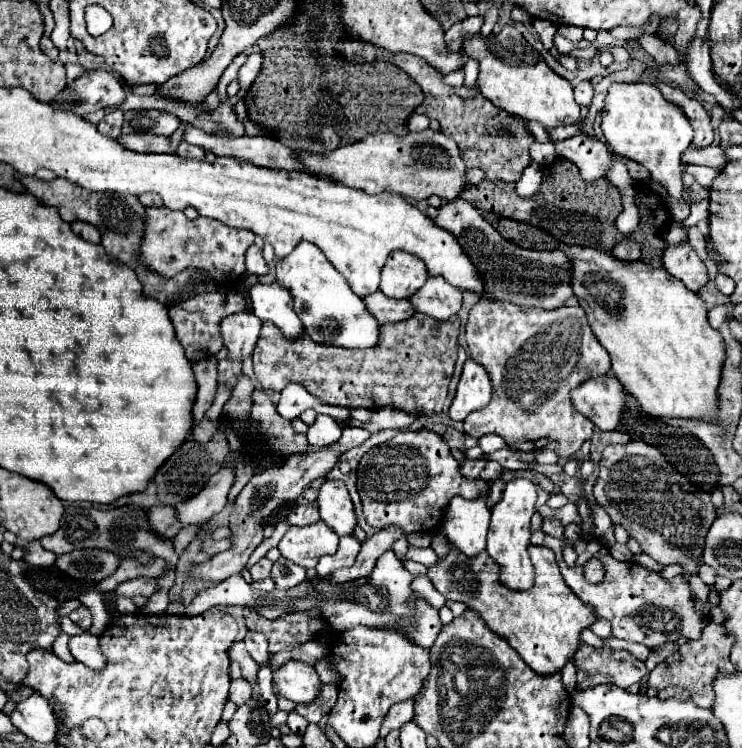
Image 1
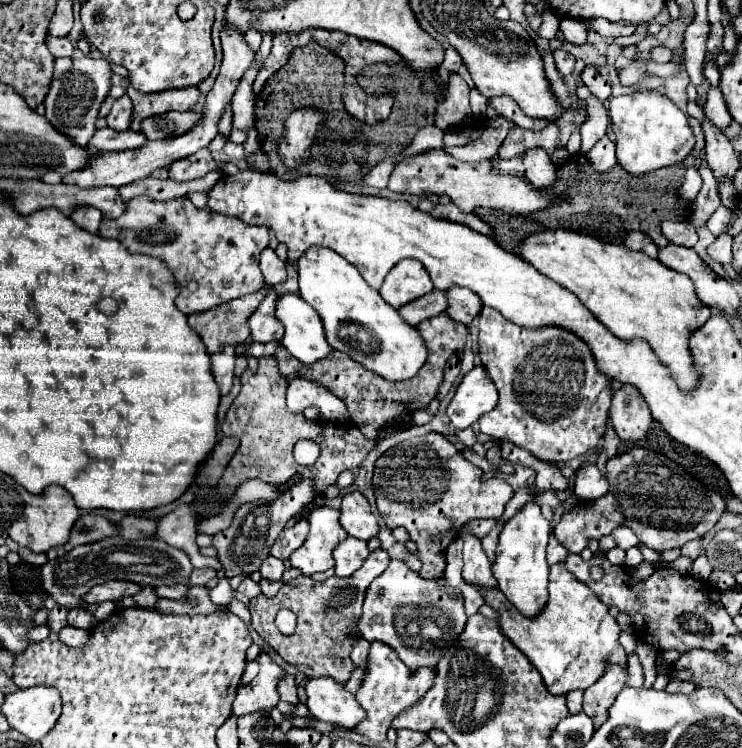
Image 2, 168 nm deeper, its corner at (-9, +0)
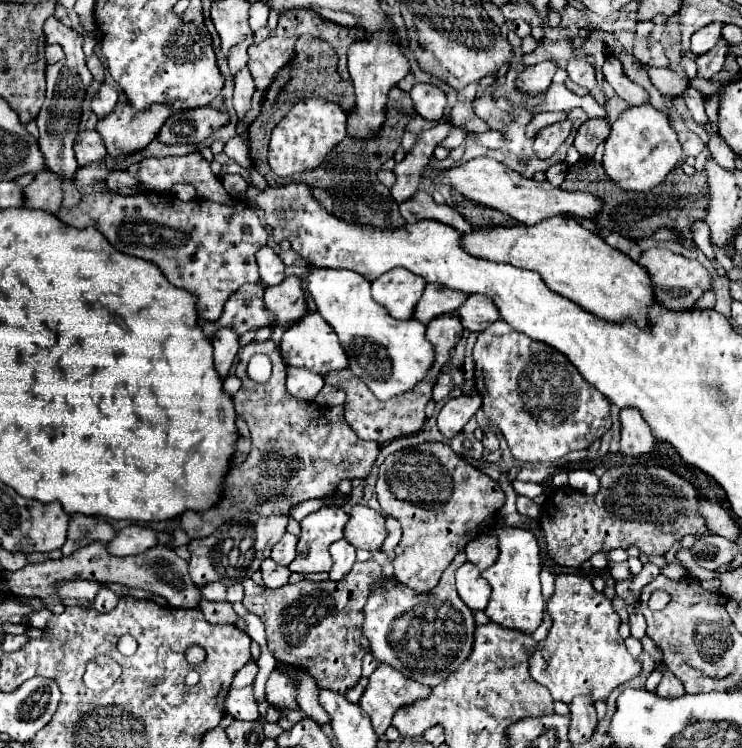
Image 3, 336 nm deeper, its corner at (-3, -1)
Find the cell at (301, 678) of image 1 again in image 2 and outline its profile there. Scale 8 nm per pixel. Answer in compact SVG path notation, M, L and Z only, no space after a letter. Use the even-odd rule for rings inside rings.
M312 678L306 684L306 692L308 710L322 722L352 730L364 720L364 708L360 708L354 694L332 678Z

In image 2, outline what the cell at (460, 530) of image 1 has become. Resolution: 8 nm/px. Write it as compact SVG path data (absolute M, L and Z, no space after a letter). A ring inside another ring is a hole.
M460 532L460 536L464 538L464 568L462 568L464 582L480 588L498 586L496 578L492 576L490 562L482 550L480 540L474 538L470 532Z

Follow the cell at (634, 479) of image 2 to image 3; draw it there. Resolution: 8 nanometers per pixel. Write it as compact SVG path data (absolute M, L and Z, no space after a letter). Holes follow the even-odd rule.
M630 465L612 467L600 477L600 491L596 495L584 495L572 487L556 489L542 507L542 535L548 557L562 567L580 567L596 551L612 551L618 547L636 545L646 555L664 555L684 535L702 535L708 531L706 519L698 511L698 491L680 475L658 465Z

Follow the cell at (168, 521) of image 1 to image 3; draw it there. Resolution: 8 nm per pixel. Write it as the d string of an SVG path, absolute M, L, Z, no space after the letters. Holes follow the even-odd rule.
M72 515L70 517L70 529L68 529L68 539L62 545L62 553L70 555L80 547L90 545L92 541L102 541L108 543L114 537L116 529L100 519L100 517L84 517L84 515Z

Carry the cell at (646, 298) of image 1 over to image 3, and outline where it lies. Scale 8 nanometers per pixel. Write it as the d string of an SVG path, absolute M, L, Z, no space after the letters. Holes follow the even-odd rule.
M558 215L558 217L550 217L550 219L546 219L538 225L532 225L532 227L516 225L516 227L474 229L472 233L464 235L462 245L468 249L468 253L474 253L482 259L490 259L490 261L496 261L496 263L510 263L514 267L530 269L530 271L540 273L540 277L546 281L546 285L552 291L556 291L562 297L574 301L576 305L580 305L588 313L594 313L598 319L614 321L614 323L632 321L640 329L650 327L650 315L648 313L656 305L656 297L654 297L654 291L652 291L648 271L642 265L638 265L636 261L632 261L626 253L610 247L596 233L584 229L574 219L566 219L566 217Z

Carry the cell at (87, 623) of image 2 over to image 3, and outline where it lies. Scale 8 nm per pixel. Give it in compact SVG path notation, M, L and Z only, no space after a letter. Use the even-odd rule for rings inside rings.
M42 609L42 611L38 611L38 613L32 613L32 615L28 617L28 625L42 629L42 625L46 625L52 615L52 611L48 611L48 609Z

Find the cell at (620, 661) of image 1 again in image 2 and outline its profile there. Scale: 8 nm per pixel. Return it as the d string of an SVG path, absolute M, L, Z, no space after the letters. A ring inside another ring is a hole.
M608 664L604 676L592 684L592 688L584 690L584 712L592 718L594 728L600 728L608 718L608 708L616 700L618 692L624 688L626 668Z

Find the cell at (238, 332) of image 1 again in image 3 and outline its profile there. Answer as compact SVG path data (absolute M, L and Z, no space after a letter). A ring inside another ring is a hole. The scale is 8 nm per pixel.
M286 277L280 285L266 287L264 291L266 311L276 317L276 325L284 327L306 313L306 299L302 281L298 277Z

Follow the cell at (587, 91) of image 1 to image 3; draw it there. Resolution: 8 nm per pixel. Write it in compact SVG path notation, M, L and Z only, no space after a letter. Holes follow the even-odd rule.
M574 59L568 63L568 77L578 83L580 87L586 87L586 89L594 89L598 83L596 83L596 71L594 67L584 61L584 59Z

